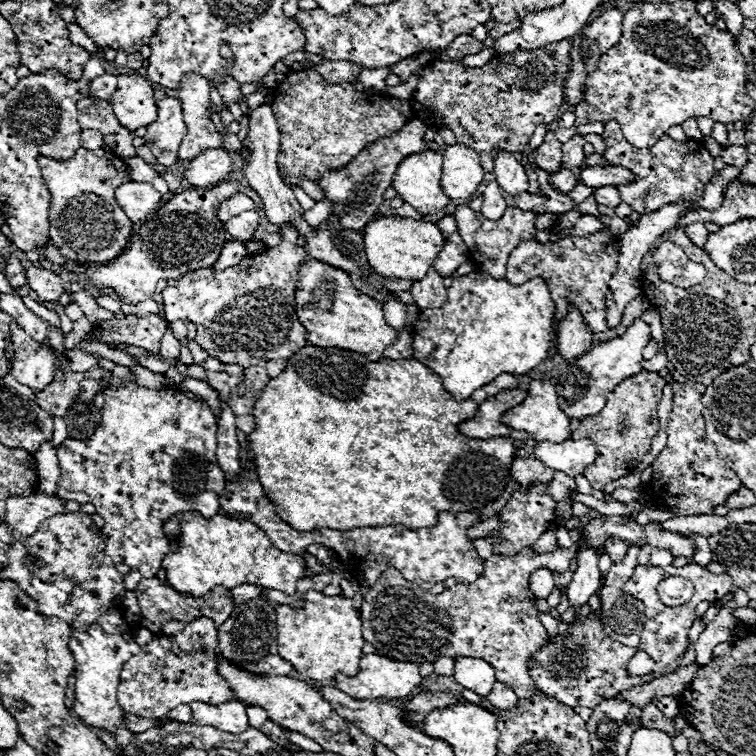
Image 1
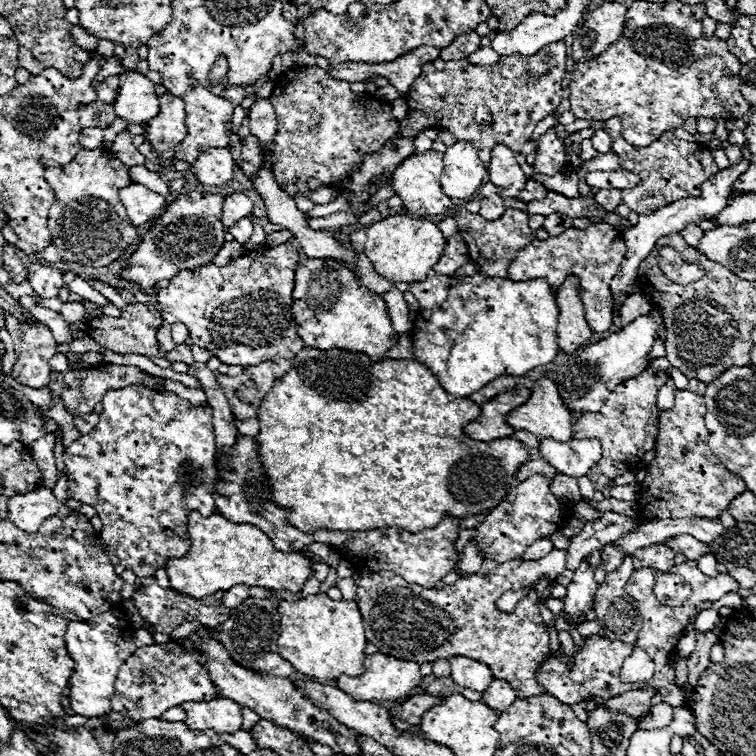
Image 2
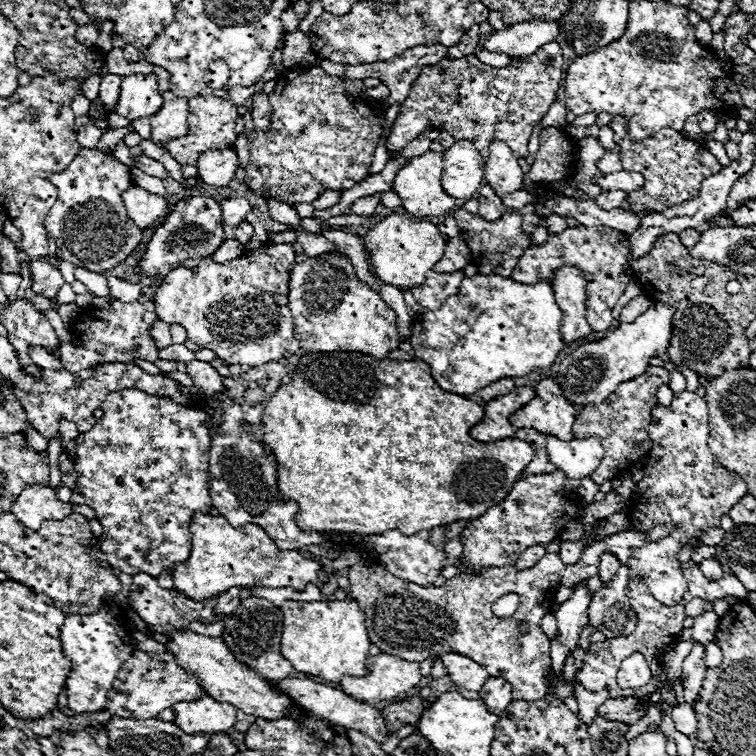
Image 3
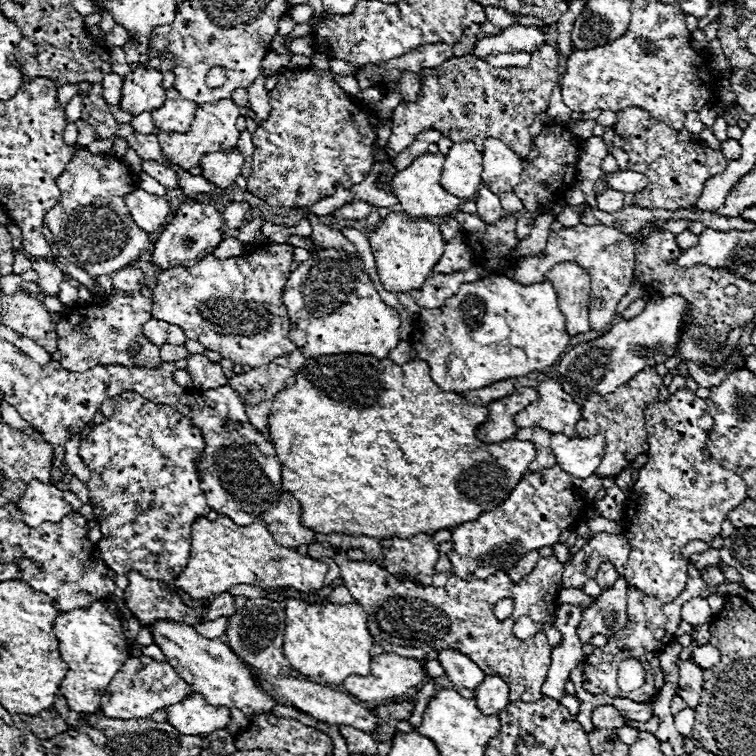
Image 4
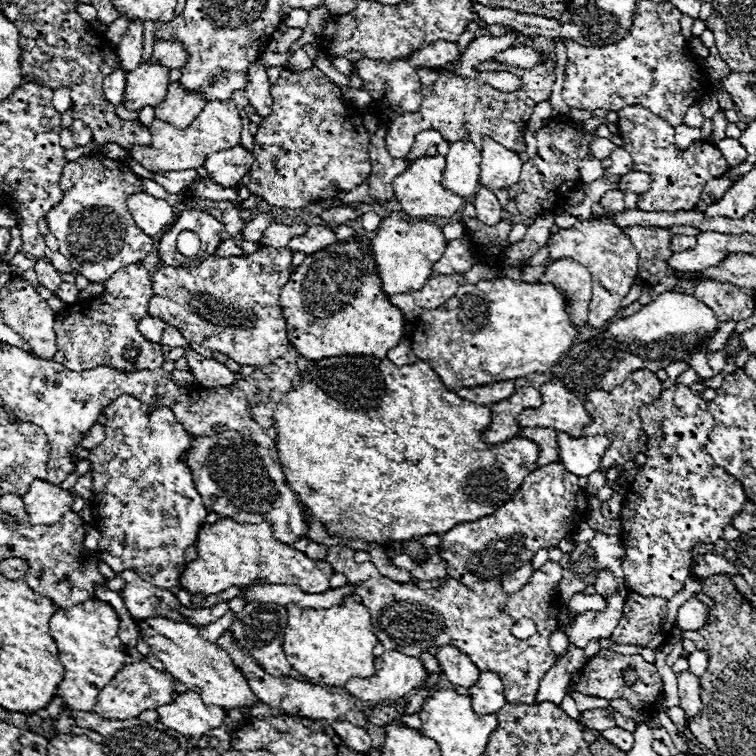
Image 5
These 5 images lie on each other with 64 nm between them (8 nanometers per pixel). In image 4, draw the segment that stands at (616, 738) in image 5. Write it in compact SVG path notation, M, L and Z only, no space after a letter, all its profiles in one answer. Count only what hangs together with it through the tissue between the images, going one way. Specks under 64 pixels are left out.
M624 726L624 728L618 728L618 738L624 742L624 744L628 744L628 746L632 746L634 742L636 742L636 736L638 736L638 732L640 730L636 730L636 728L630 728L630 726Z

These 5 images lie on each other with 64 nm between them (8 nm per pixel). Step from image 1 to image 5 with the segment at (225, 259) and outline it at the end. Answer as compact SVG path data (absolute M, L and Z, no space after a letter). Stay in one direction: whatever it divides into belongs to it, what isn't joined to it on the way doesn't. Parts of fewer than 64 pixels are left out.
M230 238L230 240L224 240L218 248L216 248L216 252L214 252L216 256L240 256L242 254L242 246L240 246L240 240L234 240L234 238Z

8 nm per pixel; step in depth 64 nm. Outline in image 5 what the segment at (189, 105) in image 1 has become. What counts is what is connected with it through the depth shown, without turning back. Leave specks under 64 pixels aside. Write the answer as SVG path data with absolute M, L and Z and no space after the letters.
M206 102L204 110L198 114L198 118L186 130L178 130L168 124L162 124L160 120L154 120L154 124L150 126L150 134L152 134L150 148L134 146L128 150L128 154L136 162L140 162L146 170L152 170L152 172L200 168L200 166L204 166L204 158L210 152L228 150L228 148L238 146L240 130L242 130L242 124L240 124L238 108L232 102Z

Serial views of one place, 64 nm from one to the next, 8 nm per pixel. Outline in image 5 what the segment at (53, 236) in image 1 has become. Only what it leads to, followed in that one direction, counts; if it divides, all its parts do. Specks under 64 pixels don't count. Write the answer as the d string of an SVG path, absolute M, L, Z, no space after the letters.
M104 154L82 156L74 162L66 162L60 186L64 198L46 214L46 224L72 268L90 282L106 280L122 266L140 262L152 252L152 238L132 222L126 208L126 198L144 188L140 178L124 162L106 158Z

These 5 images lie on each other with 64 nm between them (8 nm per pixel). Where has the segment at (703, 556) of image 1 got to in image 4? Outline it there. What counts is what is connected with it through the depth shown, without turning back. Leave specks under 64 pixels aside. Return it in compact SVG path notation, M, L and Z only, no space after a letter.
M712 566L712 568L704 568L704 570L702 570L702 578L704 578L704 582L708 582L710 586L718 586L718 584L726 582L726 576L724 576L722 570L716 568L716 566Z

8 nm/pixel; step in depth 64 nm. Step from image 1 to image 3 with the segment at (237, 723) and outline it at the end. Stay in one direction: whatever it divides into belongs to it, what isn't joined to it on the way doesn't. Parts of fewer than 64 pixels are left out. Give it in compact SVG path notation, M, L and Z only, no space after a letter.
M204 696L194 702L178 702L172 706L176 712L176 724L188 734L216 734L228 732L236 724L236 706L228 702L216 702L210 696Z

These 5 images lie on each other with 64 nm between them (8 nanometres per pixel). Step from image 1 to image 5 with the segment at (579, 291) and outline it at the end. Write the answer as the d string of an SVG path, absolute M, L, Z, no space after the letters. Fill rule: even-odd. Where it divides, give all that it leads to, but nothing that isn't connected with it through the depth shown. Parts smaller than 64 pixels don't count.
M584 220L574 224L568 230L558 230L548 240L550 258L546 262L554 262L560 258L574 258L582 266L586 266L592 274L592 300L588 312L588 324L594 328L602 328L608 320L612 320L620 308L620 300L628 294L630 286L636 280L638 272L638 254L630 242L630 238L614 226L610 220ZM546 262L540 264L540 266L524 264L524 266L522 266L522 282L538 282L540 276L544 274L544 270L546 270Z

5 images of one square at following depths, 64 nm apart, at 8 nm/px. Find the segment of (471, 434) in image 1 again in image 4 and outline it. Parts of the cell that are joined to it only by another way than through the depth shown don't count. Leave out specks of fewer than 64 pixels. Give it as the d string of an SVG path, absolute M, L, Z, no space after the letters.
M516 388L516 392L508 398L500 398L488 404L488 420L478 428L476 436L486 444L496 444L512 438L518 432L514 416L538 398L540 396L534 388Z

